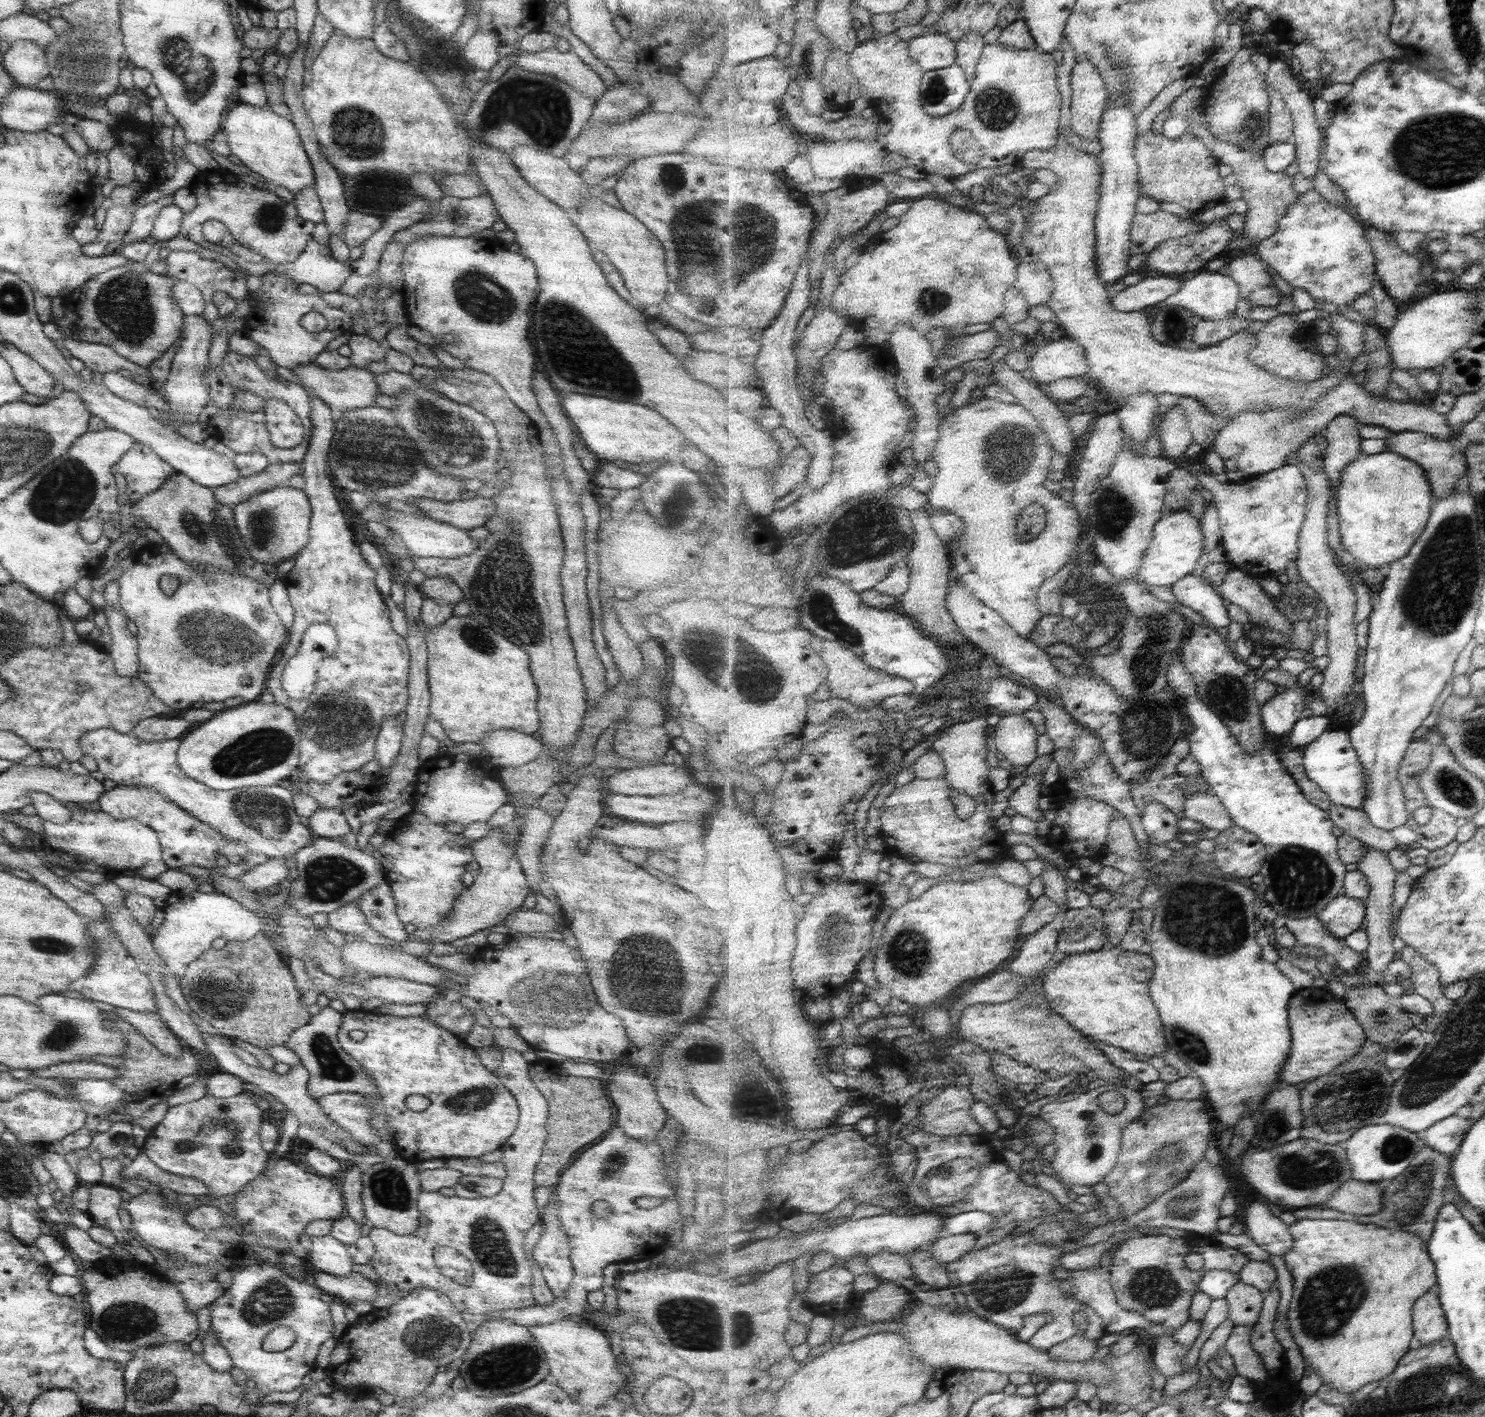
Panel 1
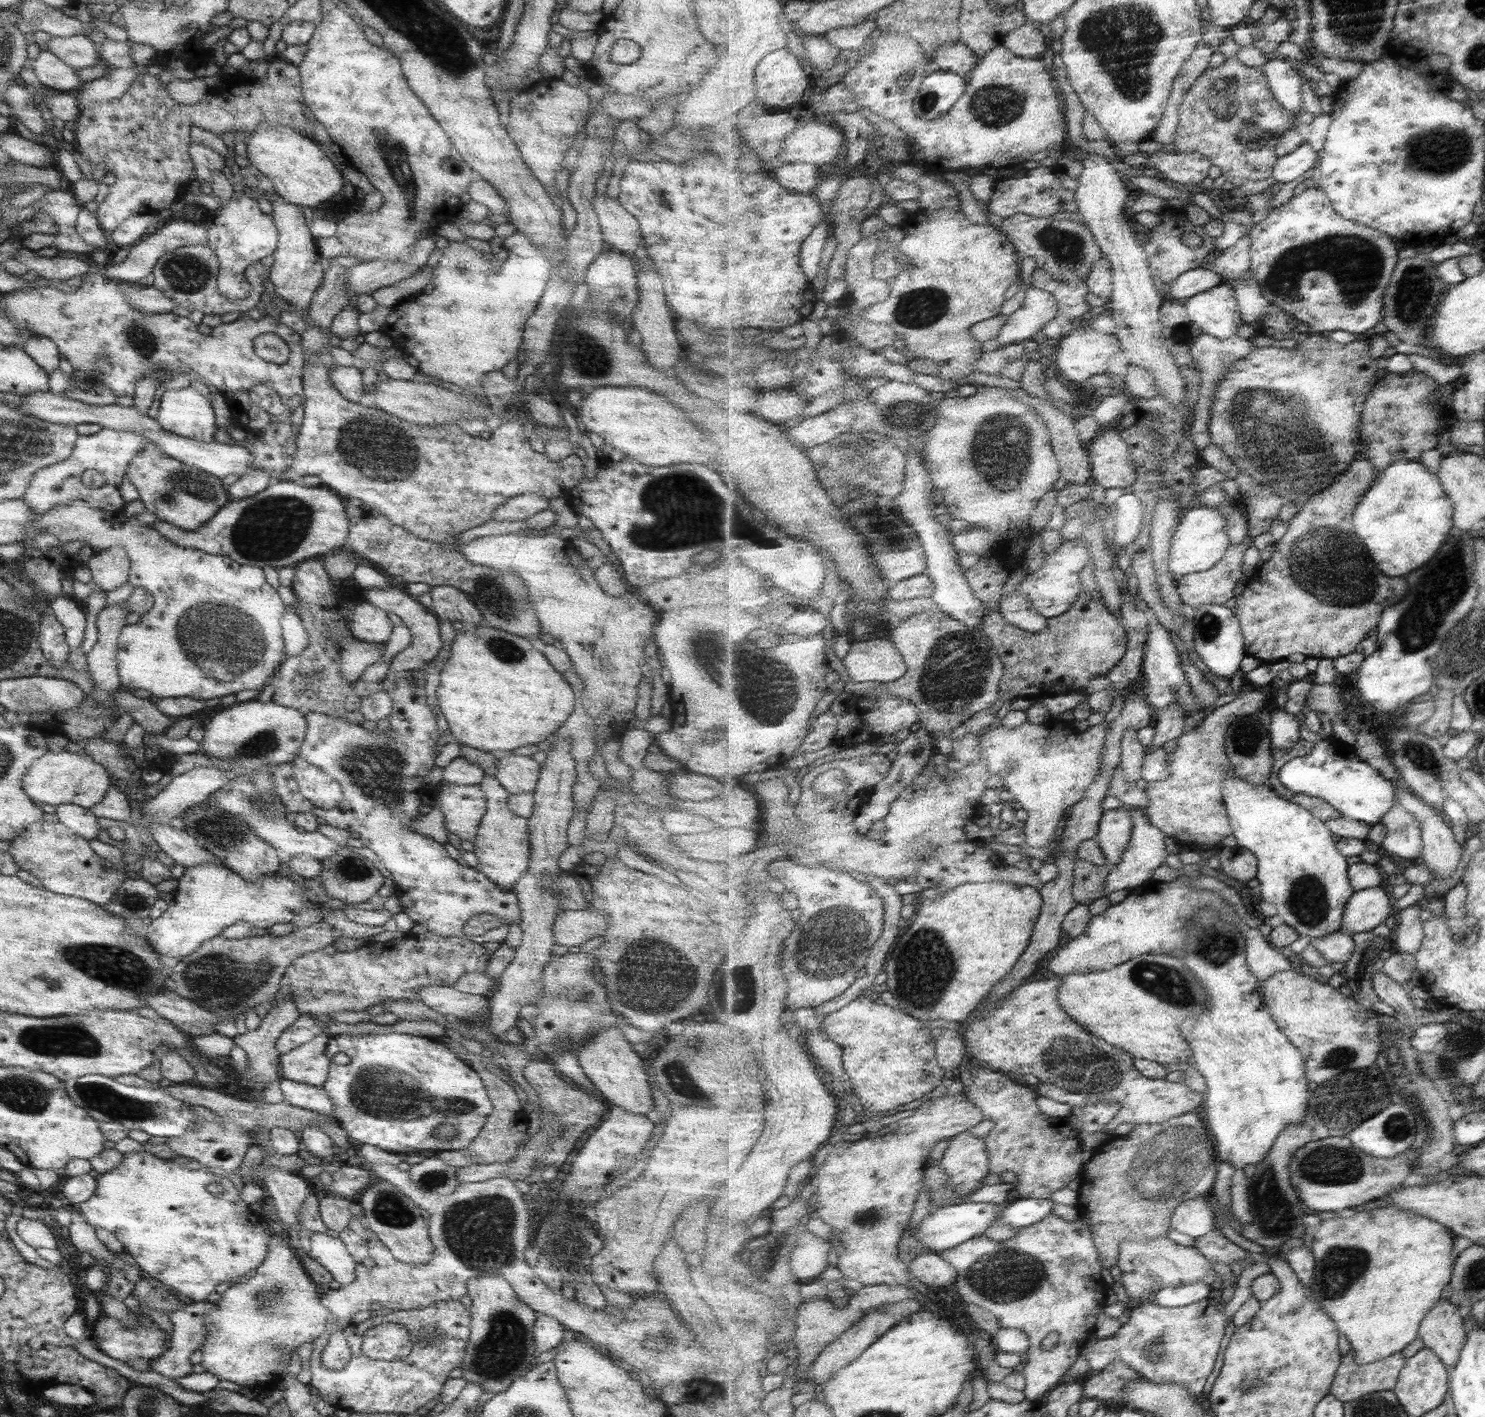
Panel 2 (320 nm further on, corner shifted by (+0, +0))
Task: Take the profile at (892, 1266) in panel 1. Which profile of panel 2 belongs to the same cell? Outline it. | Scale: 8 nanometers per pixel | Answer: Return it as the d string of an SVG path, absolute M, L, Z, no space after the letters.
M921 1253L911 1264L910 1272L921 1287L947 1287L959 1279L957 1268L953 1268L939 1253Z

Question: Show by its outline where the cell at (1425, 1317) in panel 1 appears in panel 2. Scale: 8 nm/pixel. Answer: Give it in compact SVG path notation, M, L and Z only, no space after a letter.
M1441 1299L1423 1320L1420 1338L1446 1365L1455 1367L1468 1339L1465 1322L1461 1308L1453 1305L1449 1299Z

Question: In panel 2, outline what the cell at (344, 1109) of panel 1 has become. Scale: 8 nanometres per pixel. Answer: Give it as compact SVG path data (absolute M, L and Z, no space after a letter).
M281 1079L279 1083L283 1101L297 1108L332 1117L332 1104L327 1093L318 1086L309 1086L292 1080Z

